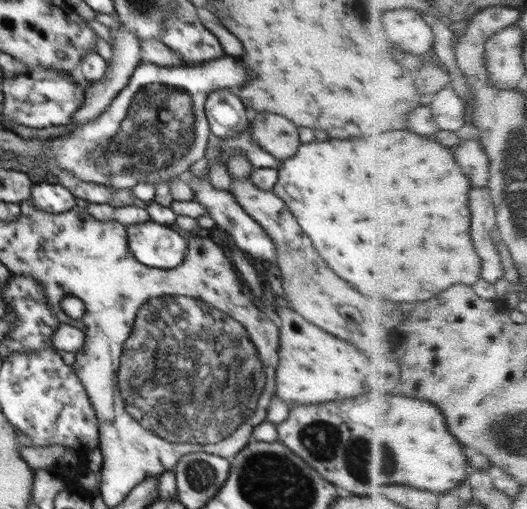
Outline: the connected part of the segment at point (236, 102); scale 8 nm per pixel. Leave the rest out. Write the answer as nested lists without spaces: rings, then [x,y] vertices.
[[[230,89],[215,90],[206,97],[205,116],[210,132],[220,139],[238,136],[251,122],[250,110]]]

